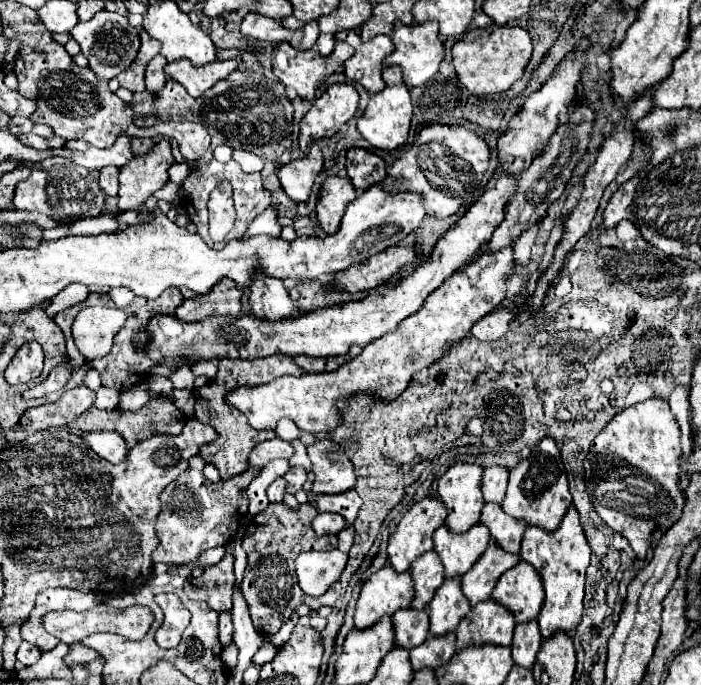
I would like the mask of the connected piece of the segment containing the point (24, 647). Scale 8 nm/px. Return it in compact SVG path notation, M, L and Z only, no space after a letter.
M22 641L22 645L18 647L18 651L16 651L16 657L18 657L18 661L22 663L22 665L34 665L38 659L40 659L40 651L32 645L32 643L26 643L26 641Z

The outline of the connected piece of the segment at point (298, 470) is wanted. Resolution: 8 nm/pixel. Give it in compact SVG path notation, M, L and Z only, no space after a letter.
M294 467L284 475L284 479L286 479L286 491L296 493L302 489L302 485L306 481L306 471L302 467Z

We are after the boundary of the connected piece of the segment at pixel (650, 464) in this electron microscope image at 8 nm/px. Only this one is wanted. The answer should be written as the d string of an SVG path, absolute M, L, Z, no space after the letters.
M652 397L648 401L626 407L618 413L592 441L590 455L584 459L584 483L594 505L594 511L602 517L602 521L622 537L630 541L630 547L638 555L638 559L646 559L646 553L660 537L670 529L674 521L680 519L684 509L684 495L678 487L678 459L682 455L680 447L680 427L676 417L670 411L668 401Z

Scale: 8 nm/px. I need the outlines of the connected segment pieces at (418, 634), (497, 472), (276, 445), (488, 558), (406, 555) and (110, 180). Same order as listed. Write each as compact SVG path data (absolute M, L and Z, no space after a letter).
M396 611L394 623L394 647L414 649L428 639L428 613L426 611Z
M488 467L482 473L482 495L486 503L502 503L506 497L506 483L508 483L508 469L506 467Z
M272 439L272 441L264 441L264 443L258 443L254 447L254 451L250 453L248 457L248 467L264 467L268 461L274 461L274 459L290 459L294 455L294 449L288 441L282 441L282 439Z
M490 543L482 559L478 559L478 563L470 569L470 573L466 573L460 581L462 593L468 599L470 607L490 599L490 591L494 589L500 575L506 573L510 567L514 567L518 561L520 559L514 559L514 555L502 555L502 551L498 551L498 547Z
M426 497L408 509L388 541L390 565L398 573L408 571L416 557L432 549L432 535L440 525L444 525L444 519L446 509L438 499Z
M112 165L104 167L104 169L100 171L98 183L100 183L100 187L102 187L102 191L104 191L106 195L116 197L116 193L118 193L118 167L112 167Z

